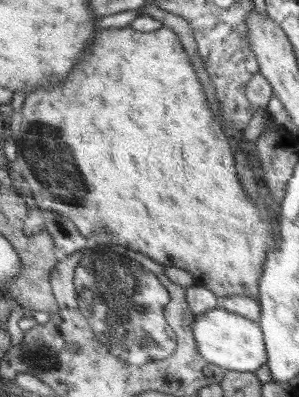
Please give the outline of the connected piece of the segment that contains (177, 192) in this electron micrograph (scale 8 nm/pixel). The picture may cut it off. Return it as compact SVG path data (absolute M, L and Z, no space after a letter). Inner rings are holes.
M130 24L126 27L110 27L100 29L94 34L94 42L86 48L84 58L73 67L74 75L63 79L61 85L50 89L37 87L37 91L27 94L22 109L23 122L16 137L17 167L29 182L38 205L37 210L52 210L74 222L78 232L87 238L91 244L116 244L123 251L126 249L143 253L162 264L164 267L182 268L194 276L194 284L202 284L216 296L248 296L260 301L261 279L265 273L264 253L266 243L272 241L272 225L262 225L262 215L256 211L252 201L240 189L232 151L222 133L220 123L208 109L204 87L200 83L195 69L188 63L189 57L184 53L184 45L177 33L168 27L156 29L153 32L136 31Z

